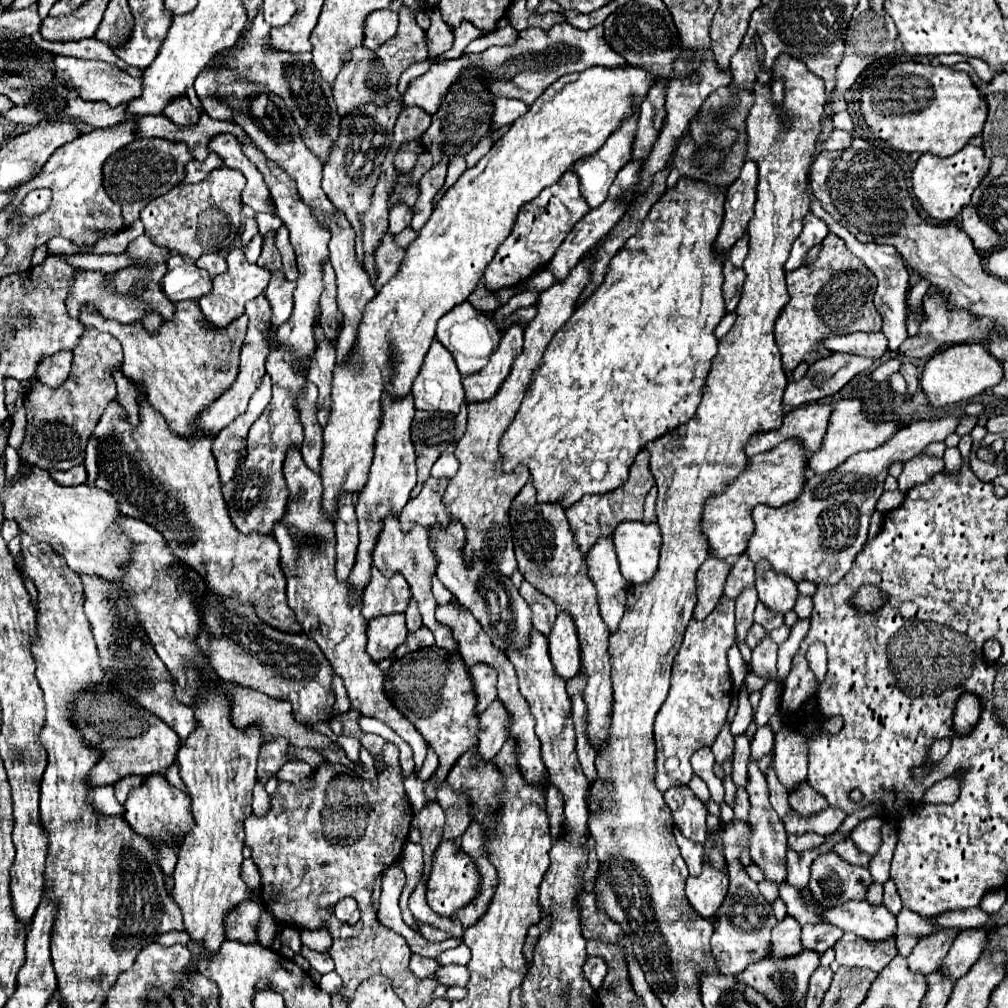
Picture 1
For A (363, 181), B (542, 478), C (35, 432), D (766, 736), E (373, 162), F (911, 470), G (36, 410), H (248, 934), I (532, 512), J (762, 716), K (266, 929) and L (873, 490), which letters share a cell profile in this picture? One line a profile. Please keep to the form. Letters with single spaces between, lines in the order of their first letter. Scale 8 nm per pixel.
A E
B
C G
D
F
H
I
J
K
L

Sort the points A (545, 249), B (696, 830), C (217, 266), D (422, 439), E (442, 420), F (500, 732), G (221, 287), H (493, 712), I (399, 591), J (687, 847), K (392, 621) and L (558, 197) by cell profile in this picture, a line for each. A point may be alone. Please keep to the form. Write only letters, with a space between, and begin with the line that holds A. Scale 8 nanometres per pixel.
A L
B
C
D E
F H
G
I
J
K

